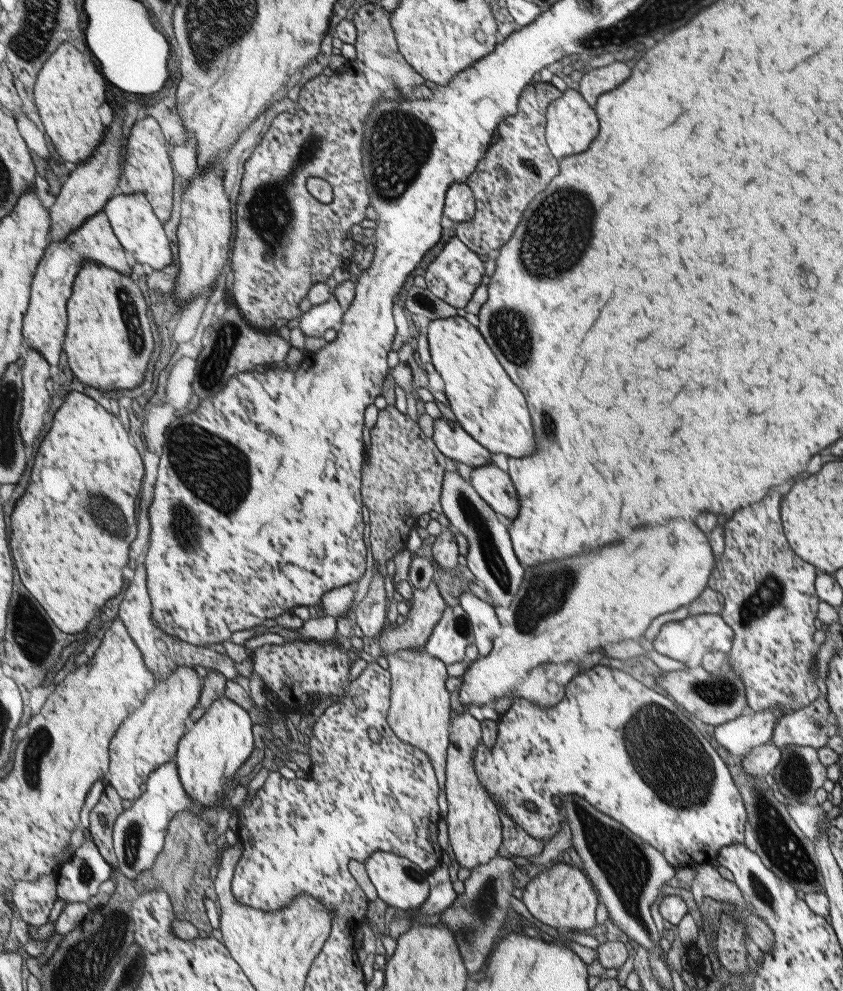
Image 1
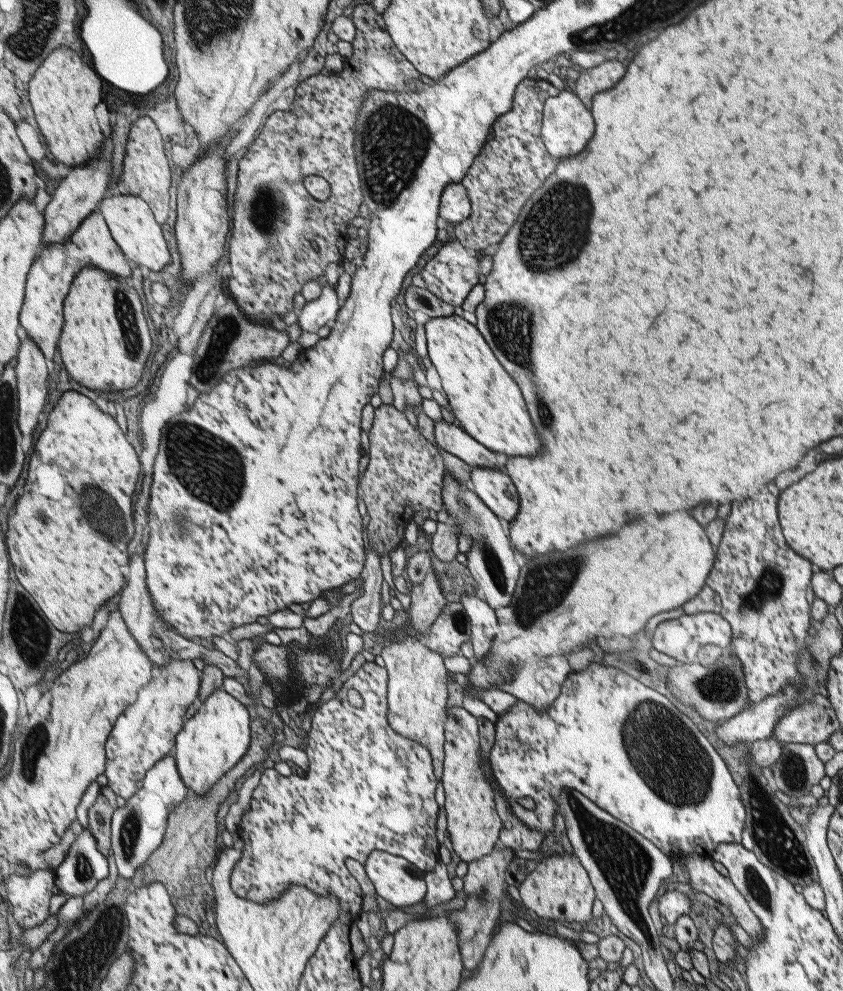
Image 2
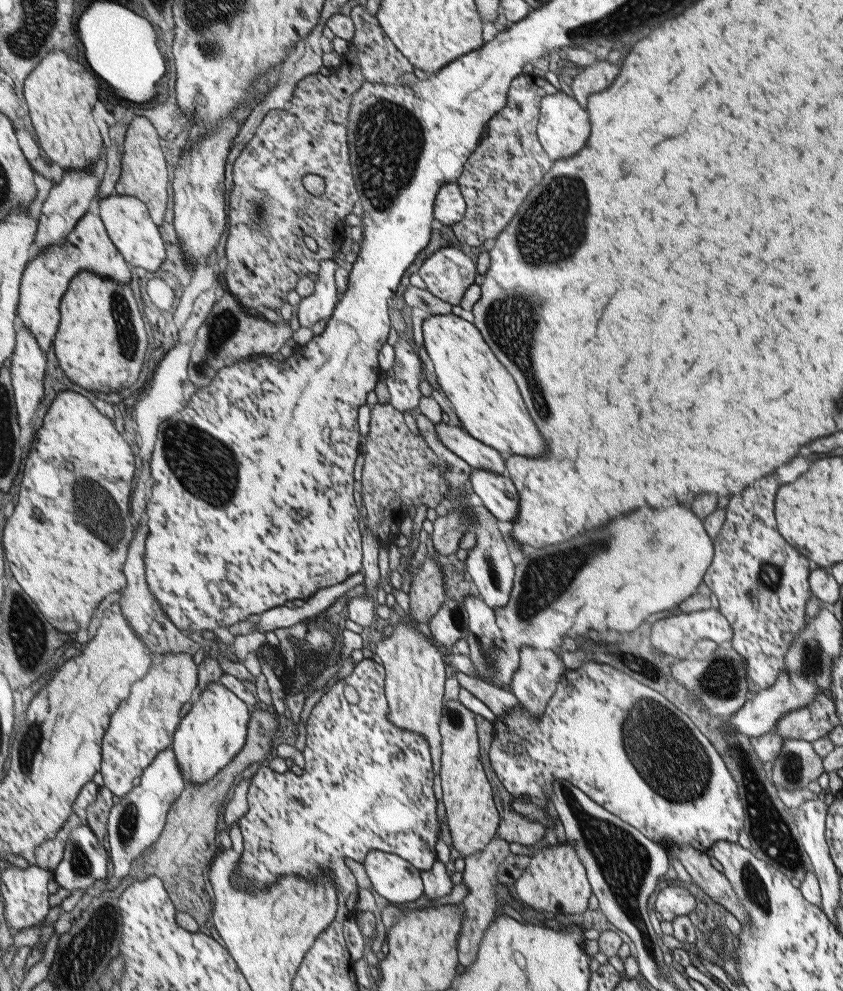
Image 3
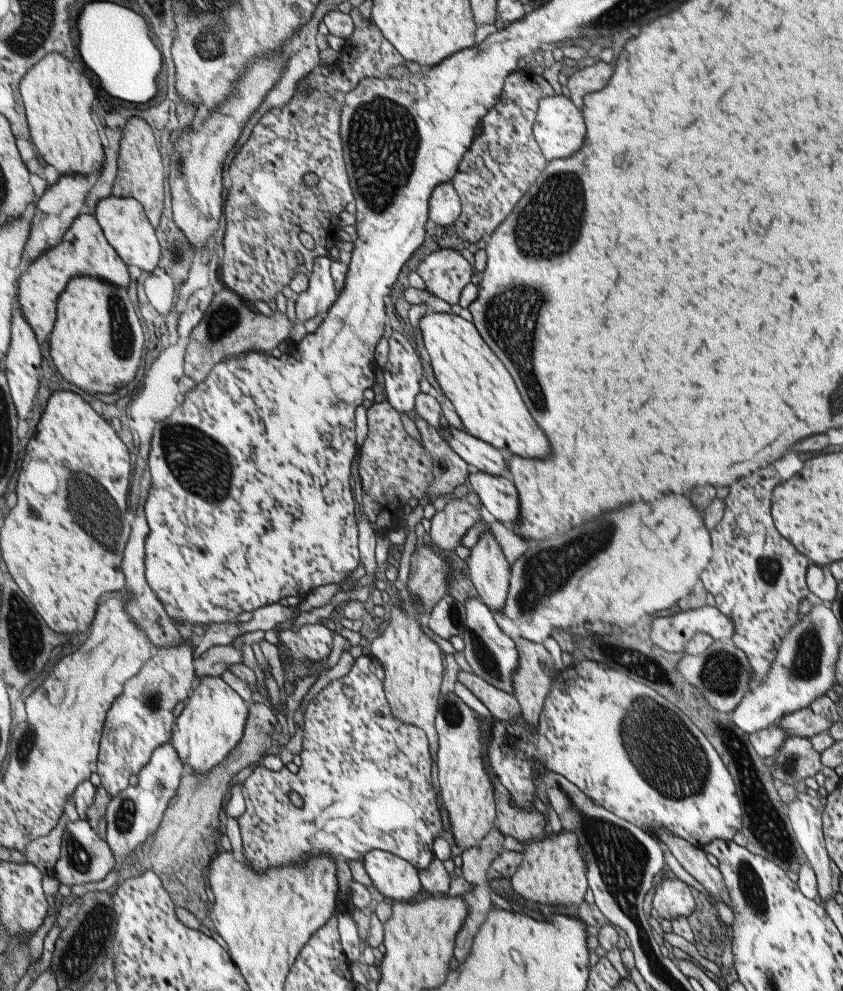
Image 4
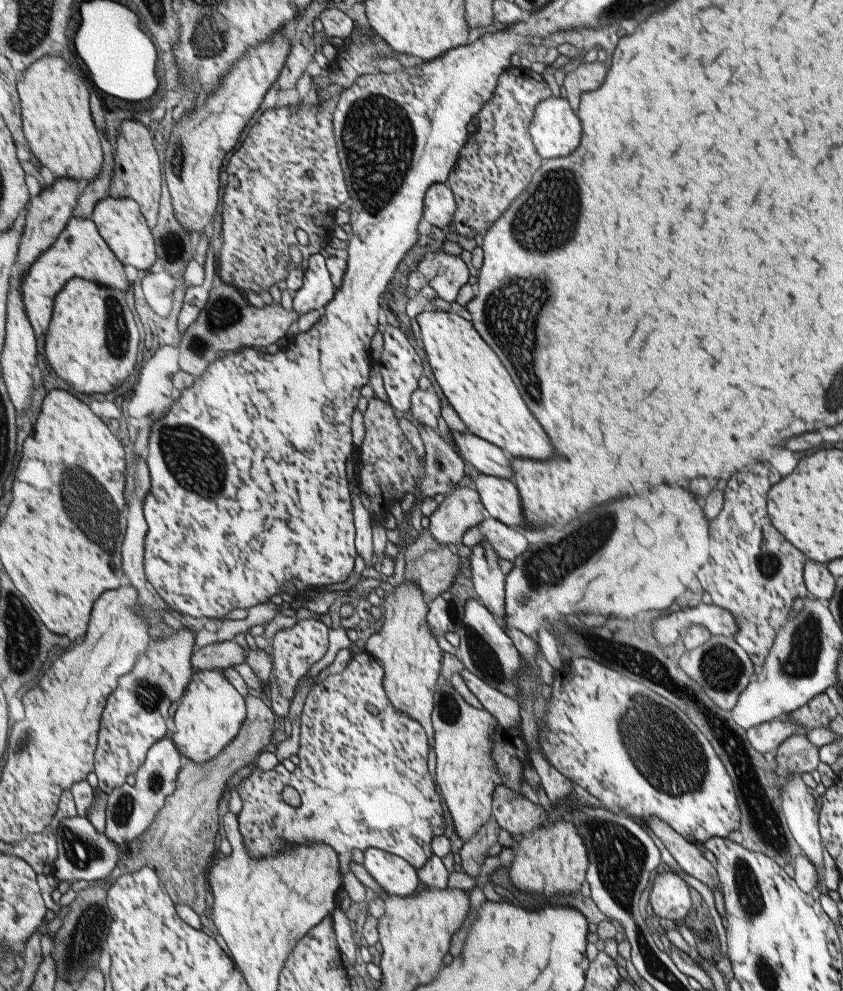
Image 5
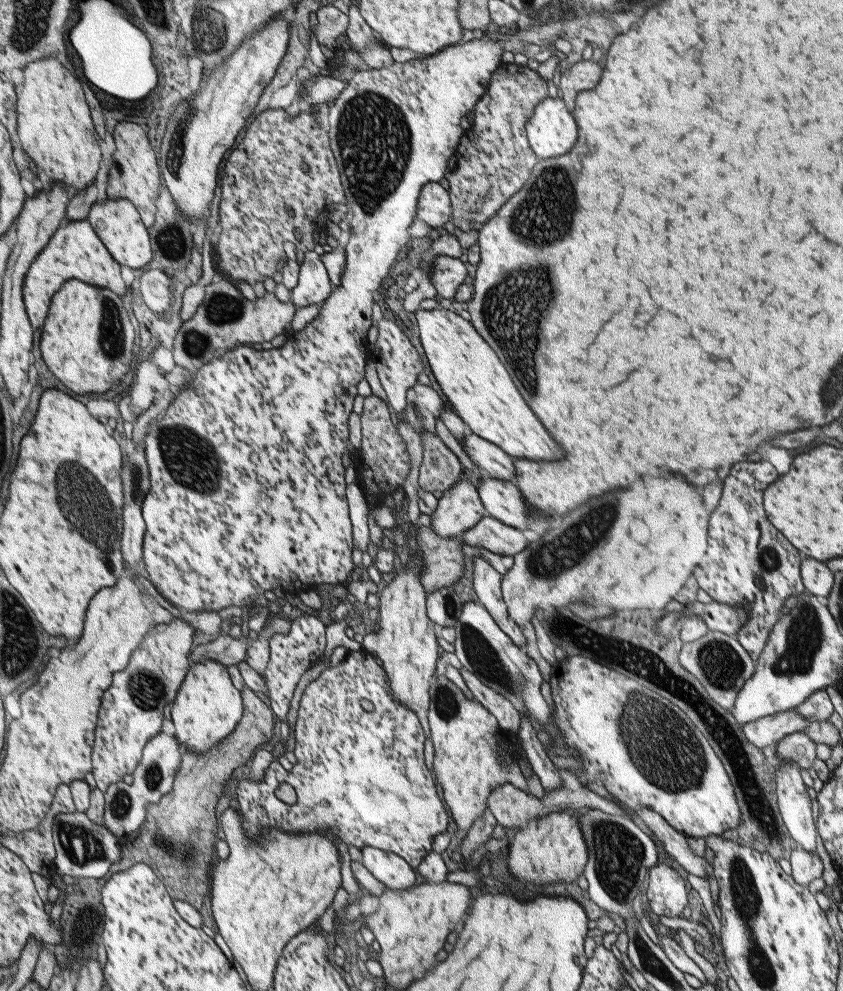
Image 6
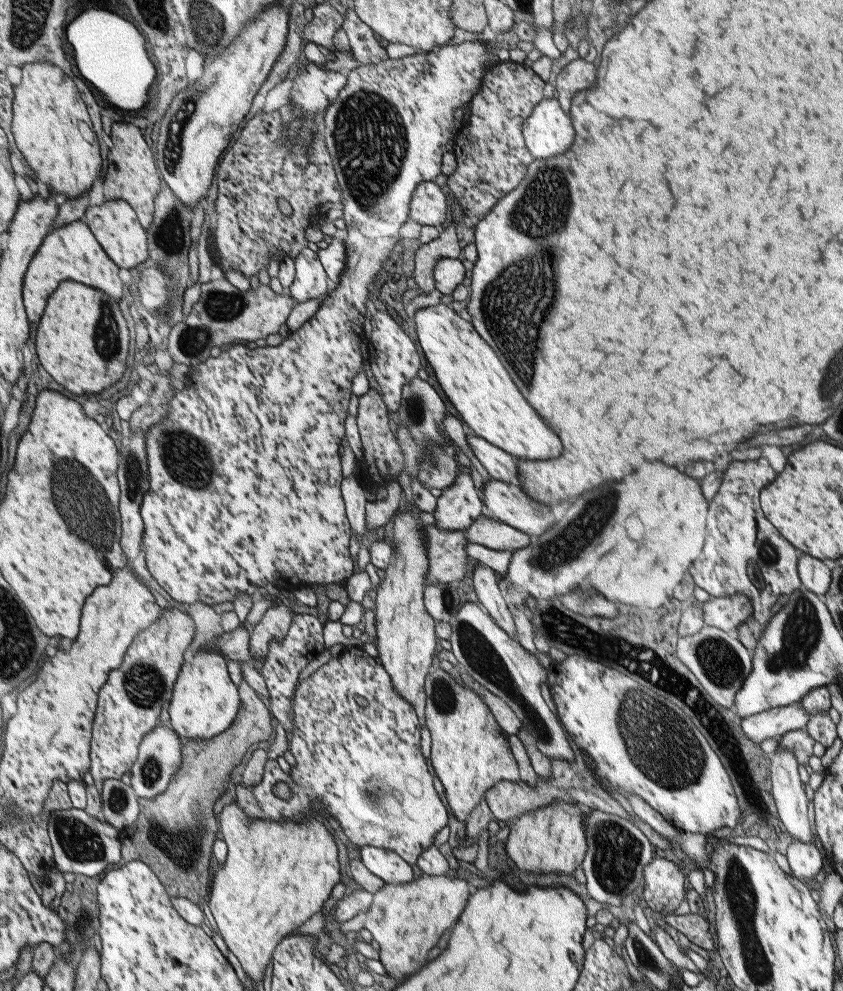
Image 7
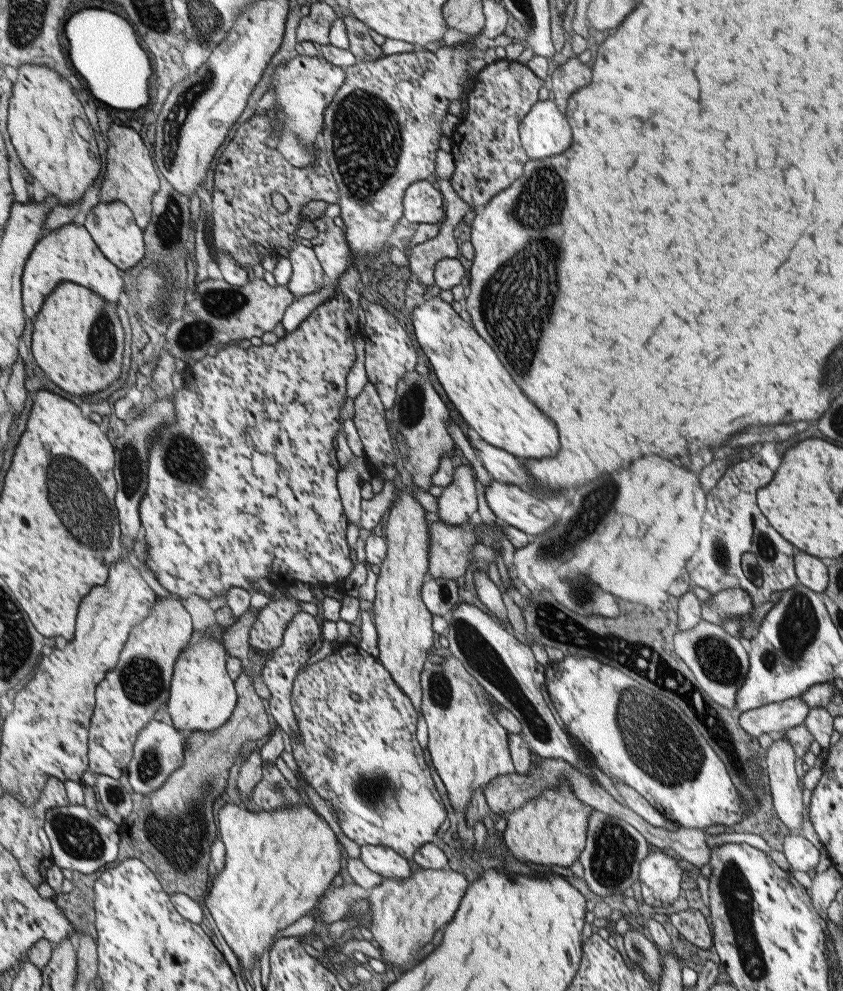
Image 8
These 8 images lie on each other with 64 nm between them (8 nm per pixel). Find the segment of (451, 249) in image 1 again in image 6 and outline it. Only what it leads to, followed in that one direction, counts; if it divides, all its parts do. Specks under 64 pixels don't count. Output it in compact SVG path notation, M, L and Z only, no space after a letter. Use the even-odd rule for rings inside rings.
M437 255L431 264L430 283L439 299L453 300L457 286L463 282L466 271L459 258Z

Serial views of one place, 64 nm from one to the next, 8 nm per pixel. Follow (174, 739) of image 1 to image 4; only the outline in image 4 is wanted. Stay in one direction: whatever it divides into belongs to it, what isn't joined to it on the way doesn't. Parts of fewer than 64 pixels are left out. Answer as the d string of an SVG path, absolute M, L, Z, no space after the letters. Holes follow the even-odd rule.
M186 638L177 646L164 646L163 648L153 647L152 658L144 664L140 674L126 682L125 692L113 703L112 710L108 713L105 728L102 734L98 772L102 778L102 785L112 796L117 796L120 792L128 790L131 776L139 776L149 761L152 760L153 753L164 744L172 740L175 731L175 708L189 698L189 692L193 690L195 682L195 654L193 654L193 643L197 639Z

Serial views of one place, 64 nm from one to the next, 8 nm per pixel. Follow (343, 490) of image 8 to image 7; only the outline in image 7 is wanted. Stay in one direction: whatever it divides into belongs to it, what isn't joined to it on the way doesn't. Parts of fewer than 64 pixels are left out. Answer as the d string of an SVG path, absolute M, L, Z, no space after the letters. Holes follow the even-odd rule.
M346 477L341 484L341 494L345 500L345 514L351 524L351 532L360 543L361 536L366 531L365 528L365 498L363 488L357 484L355 477Z

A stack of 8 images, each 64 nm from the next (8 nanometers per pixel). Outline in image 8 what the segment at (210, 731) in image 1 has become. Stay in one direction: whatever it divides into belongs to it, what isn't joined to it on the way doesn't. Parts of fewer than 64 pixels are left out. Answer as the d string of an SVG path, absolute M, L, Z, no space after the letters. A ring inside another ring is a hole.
M215 625L206 632L201 632L199 639L190 644L189 649L184 648L178 658L167 707L173 724L186 734L194 730L209 732L224 727L239 705L236 681L227 670L230 654L222 641L225 631L225 628Z

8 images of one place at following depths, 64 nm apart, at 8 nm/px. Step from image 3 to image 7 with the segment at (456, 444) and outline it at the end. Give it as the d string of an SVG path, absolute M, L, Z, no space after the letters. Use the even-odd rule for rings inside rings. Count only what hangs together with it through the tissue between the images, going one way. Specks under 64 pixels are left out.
M465 428L465 436L467 436L469 450L477 458L479 464L485 468L491 479L519 486L515 457L489 444L475 433L473 434L469 428Z

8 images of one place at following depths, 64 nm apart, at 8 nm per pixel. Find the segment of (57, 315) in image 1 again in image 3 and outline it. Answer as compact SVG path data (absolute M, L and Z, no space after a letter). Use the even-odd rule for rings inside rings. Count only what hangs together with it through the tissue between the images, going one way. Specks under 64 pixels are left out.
M100 199L91 203L90 210L76 224L75 230L63 244L56 244L39 250L38 259L29 265L30 271L24 272L24 284L21 287L21 306L19 317L24 325L37 337L45 352L51 350L60 330L62 314L61 303L70 283L79 274L79 270L91 270L101 276L117 282L131 280L131 268L128 260L121 254L111 240L104 220L100 215Z

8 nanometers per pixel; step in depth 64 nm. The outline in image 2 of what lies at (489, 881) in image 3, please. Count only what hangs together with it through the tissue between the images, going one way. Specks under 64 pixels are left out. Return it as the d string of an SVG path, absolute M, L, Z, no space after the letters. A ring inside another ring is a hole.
M505 846L503 849L494 850L493 848L489 855L467 862L467 873L462 878L462 890L465 892L463 908L445 912L448 920L456 925L459 952L461 952L461 956L465 956L465 970L473 970L479 964L483 950L489 944L489 936L491 936L493 928L497 926L495 922L499 920L497 916L499 916L499 908L501 908L501 896L507 888L507 884L503 882L503 870L511 862L513 855L514 852Z

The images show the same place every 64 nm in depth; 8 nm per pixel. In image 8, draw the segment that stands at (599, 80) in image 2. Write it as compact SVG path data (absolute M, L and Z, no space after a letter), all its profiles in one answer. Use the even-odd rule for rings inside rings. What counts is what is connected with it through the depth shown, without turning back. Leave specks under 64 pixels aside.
M577 57L560 60L559 66L551 74L549 91L553 94L553 102L562 111L573 92L587 86L592 79L592 70L581 64Z

